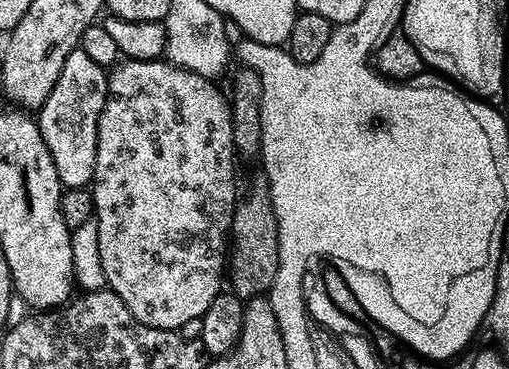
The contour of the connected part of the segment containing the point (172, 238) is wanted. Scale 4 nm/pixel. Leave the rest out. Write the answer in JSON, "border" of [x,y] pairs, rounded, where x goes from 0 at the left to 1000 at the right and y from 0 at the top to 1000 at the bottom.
{"border":[[[265,157],[240,163],[212,201],[212,260],[208,263],[208,279],[196,304],[196,325],[193,328],[189,455],[185,458],[185,491],[181,496],[181,523],[185,528],[183,591],[193,599],[193,626],[196,629],[196,715],[204,715],[208,775],[220,791],[228,791],[228,802],[236,802],[236,813],[244,813],[244,824],[251,824],[251,846],[259,846],[259,856],[267,856],[267,867],[275,867],[275,878],[291,878],[291,889],[322,889],[324,894],[352,897],[356,883],[367,875],[369,867],[397,862],[401,846],[409,846],[409,824],[417,824],[417,813],[424,813],[424,802],[438,794],[440,786],[440,734],[448,721],[448,648],[452,645],[452,610],[460,593],[460,564],[464,556],[464,534],[460,537],[460,428],[464,431],[464,409],[460,401],[456,325],[452,322],[452,282],[446,257],[438,247],[434,255],[420,233],[426,230],[415,214],[393,206],[375,190],[340,179],[338,171],[324,163],[305,163],[301,168],[267,163]]]}

